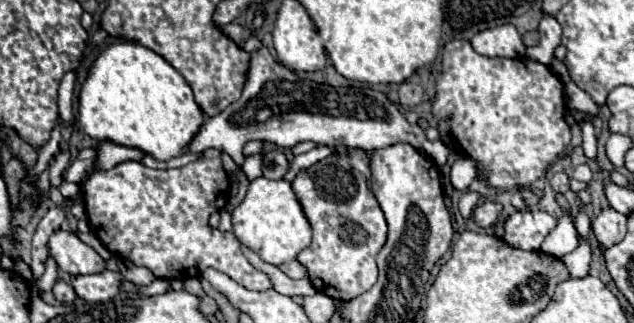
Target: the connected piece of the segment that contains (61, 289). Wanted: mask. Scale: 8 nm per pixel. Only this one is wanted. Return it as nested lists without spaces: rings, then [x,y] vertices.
[[[58,280],[58,282],[54,284],[52,292],[54,292],[56,300],[62,302],[62,304],[72,304],[72,302],[78,298],[76,292],[74,292],[74,288],[72,288],[72,284],[70,284],[70,282],[64,282],[64,280]]]

